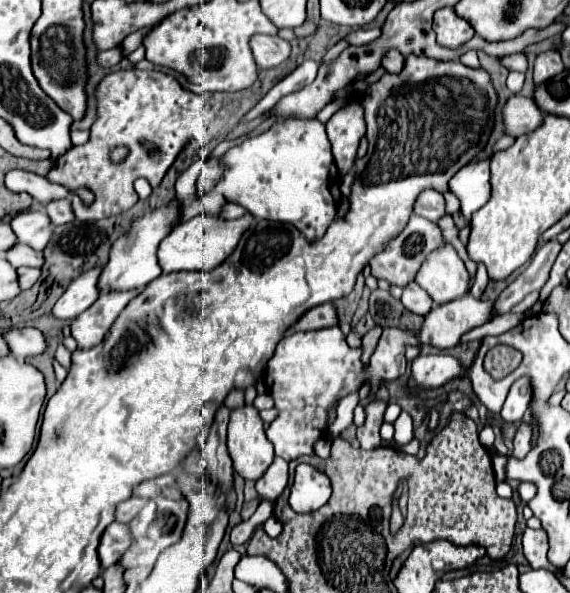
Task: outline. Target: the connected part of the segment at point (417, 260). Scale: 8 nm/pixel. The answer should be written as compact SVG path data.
M412 215L406 229L394 239L388 243L388 247L378 253L376 257L372 257L370 261L370 269L372 269L372 275L376 279L386 279L390 285L398 285L398 287L406 287L410 281L414 281L422 261L426 261L426 257L438 249L446 245L446 239L442 237L442 229L432 223L432 221L426 221L424 217L418 217L418 215Z

